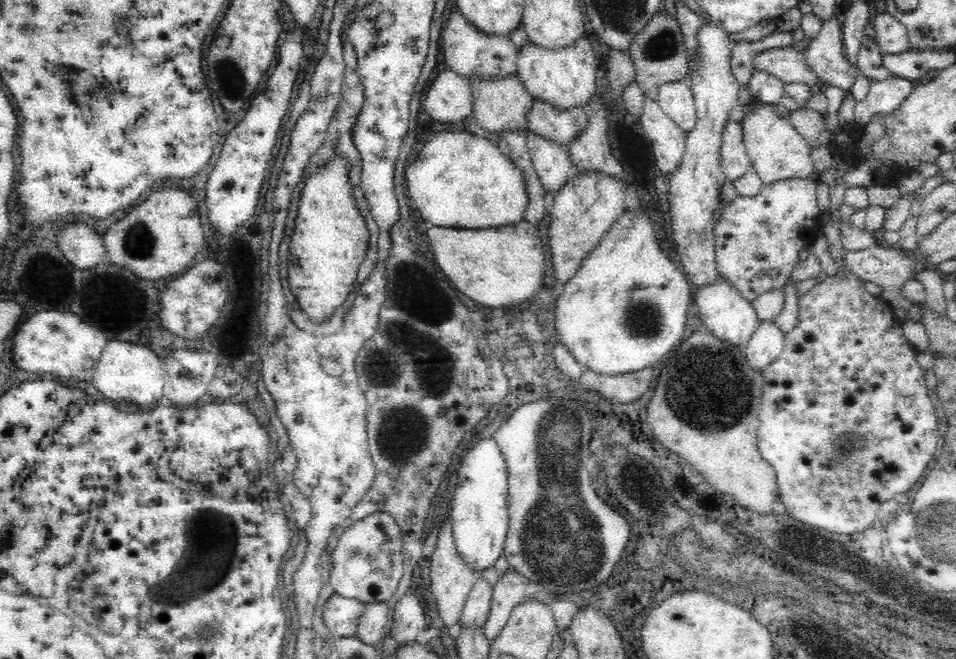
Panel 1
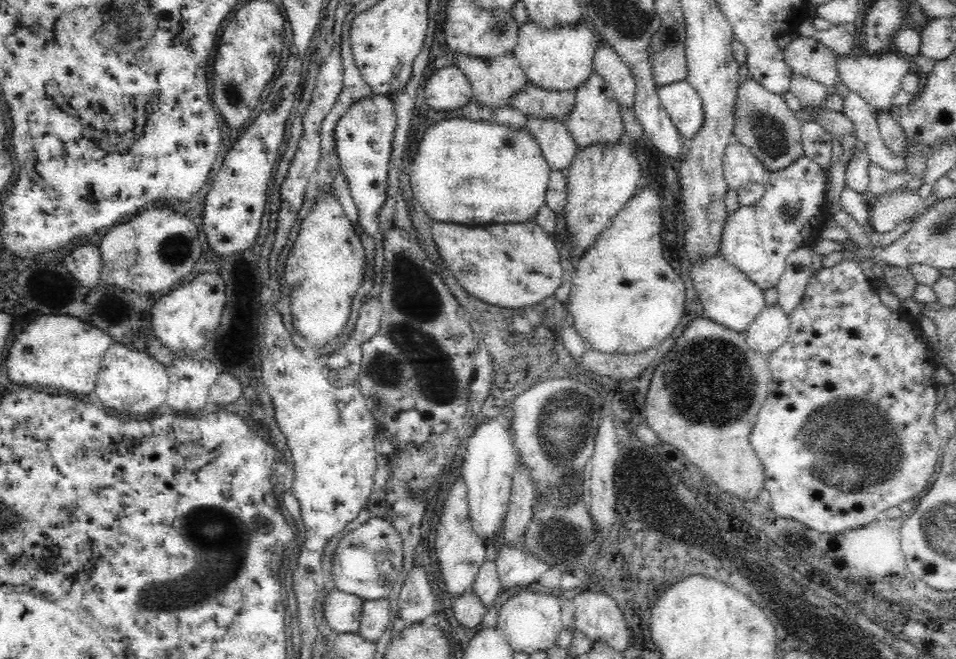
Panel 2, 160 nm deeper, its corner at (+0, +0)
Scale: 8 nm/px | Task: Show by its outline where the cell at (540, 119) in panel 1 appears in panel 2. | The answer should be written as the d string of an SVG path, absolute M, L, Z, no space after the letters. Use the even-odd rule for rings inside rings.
M529 80L522 90L508 98L509 106L523 112L526 117L559 118L565 120L572 110L574 90L548 90L532 84Z

